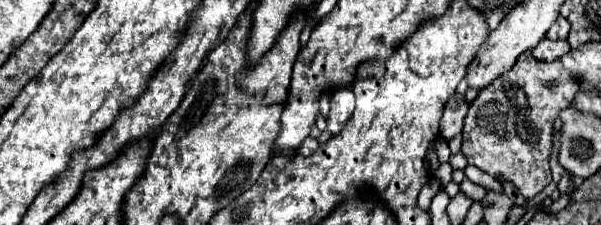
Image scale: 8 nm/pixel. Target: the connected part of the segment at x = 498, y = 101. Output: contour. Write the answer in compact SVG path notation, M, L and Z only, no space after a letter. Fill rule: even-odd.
M524 53L512 73L492 81L492 85L486 85L478 91L478 97L472 101L464 121L462 153L466 155L468 163L490 173L492 177L502 175L504 179L514 183L526 199L532 199L552 181L548 159L552 153L554 121L562 109L572 105L572 99L576 95L576 91L572 89L578 89L578 85L538 83L538 87L530 91L528 67L530 57L528 53ZM516 93L520 93L520 99L516 97Z

